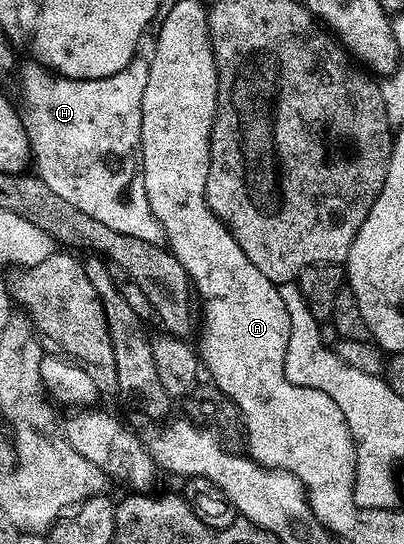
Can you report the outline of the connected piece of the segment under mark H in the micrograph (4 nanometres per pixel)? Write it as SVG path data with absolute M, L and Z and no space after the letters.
M136 58L125 66L117 74L109 78L93 78L92 80L70 80L68 76L60 76L46 68L42 64L27 62L23 68L23 84L27 87L27 104L31 109L25 112L25 127L27 137L31 142L31 154L33 157L33 168L40 180L53 190L53 194L58 194L73 206L80 208L89 218L97 218L97 222L105 222L109 230L117 230L117 234L127 234L129 238L139 238L141 242L153 242L154 244L163 244L165 237L161 222L153 214L149 206L149 198L145 194L145 178L143 177L143 151L141 150L141 98L145 94L145 82L149 82L149 63L146 59Z

